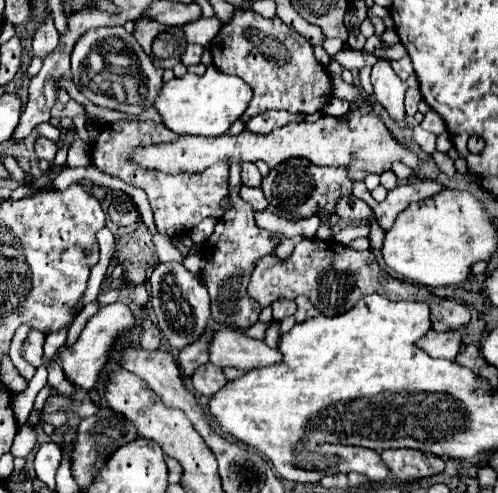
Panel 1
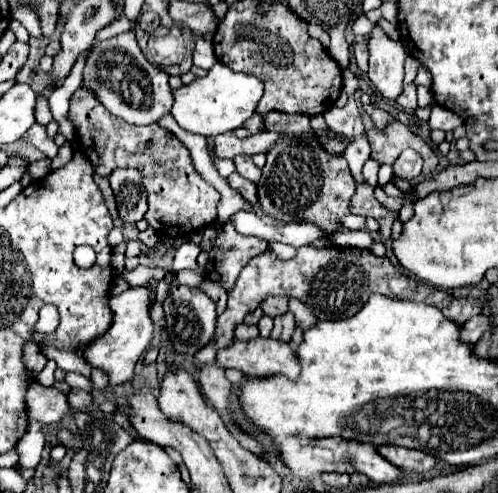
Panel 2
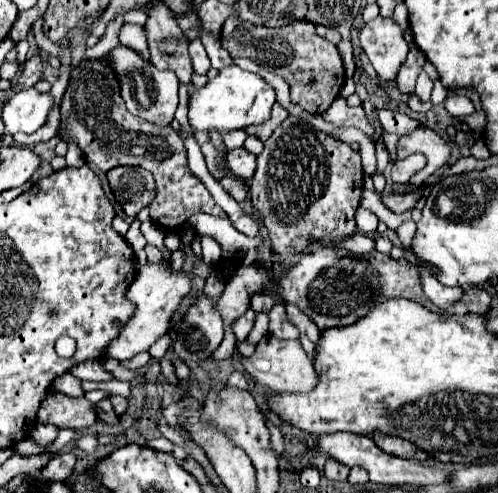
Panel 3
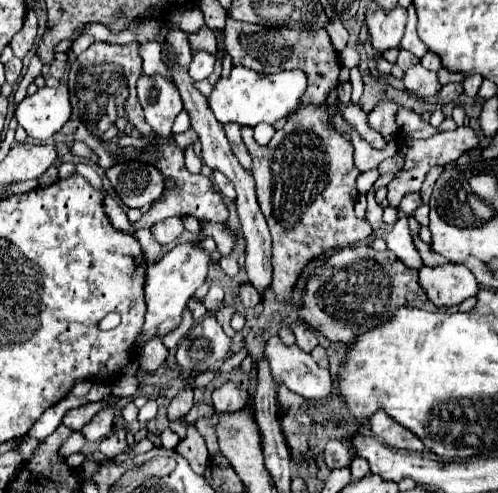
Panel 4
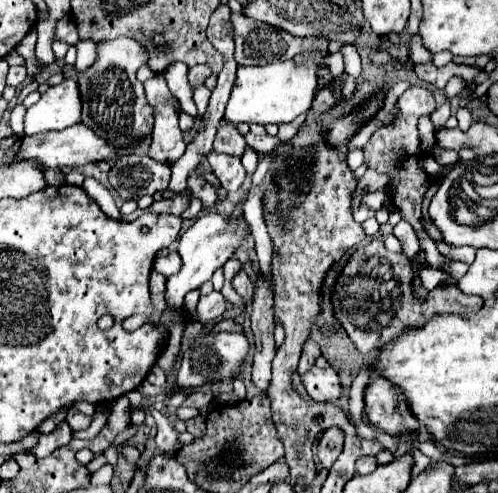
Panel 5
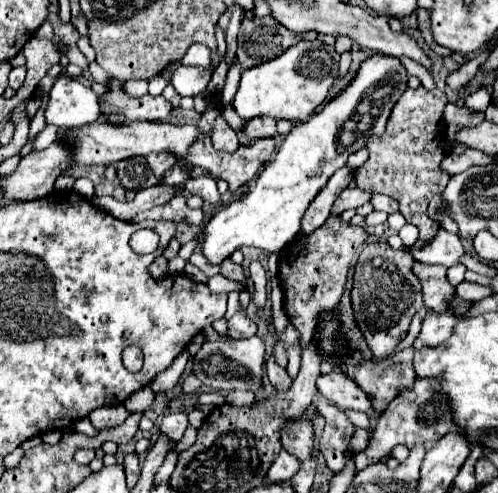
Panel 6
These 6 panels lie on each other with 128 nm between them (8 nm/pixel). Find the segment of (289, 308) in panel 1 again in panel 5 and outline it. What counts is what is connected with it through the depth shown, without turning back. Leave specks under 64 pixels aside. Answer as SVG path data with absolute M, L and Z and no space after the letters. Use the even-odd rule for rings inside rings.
M240 270L240 272L234 276L234 280L232 280L232 286L234 286L234 290L236 290L236 292L242 296L244 304L248 306L248 304L250 304L250 300L252 300L254 288L252 288L252 280L248 278L248 274L246 274L244 270Z

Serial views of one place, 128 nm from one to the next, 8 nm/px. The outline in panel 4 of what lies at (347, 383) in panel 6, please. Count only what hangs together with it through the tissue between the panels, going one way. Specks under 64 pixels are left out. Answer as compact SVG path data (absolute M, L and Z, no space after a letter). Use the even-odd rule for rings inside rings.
M272 336L264 344L264 358L278 386L282 384L306 400L324 400L330 396L330 372L320 368L296 344L286 346L278 336Z

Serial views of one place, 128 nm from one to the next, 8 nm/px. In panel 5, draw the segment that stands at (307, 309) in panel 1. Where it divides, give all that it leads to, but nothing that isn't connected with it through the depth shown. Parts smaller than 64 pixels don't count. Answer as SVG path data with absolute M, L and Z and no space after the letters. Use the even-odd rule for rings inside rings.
M308 338L308 340L304 342L304 346L302 346L302 356L300 356L298 372L304 374L310 366L314 366L314 362L316 362L318 356L320 356L320 348L318 348L318 344L316 344L312 338Z

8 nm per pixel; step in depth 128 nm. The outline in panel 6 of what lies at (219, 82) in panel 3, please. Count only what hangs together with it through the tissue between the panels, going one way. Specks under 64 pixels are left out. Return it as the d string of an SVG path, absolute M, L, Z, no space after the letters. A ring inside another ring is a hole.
M320 40L298 42L280 58L244 70L232 106L242 120L272 116L276 120L304 122L314 114L316 106L324 102L330 86L334 84L338 74L338 60L340 54L334 50L334 46L322 44Z

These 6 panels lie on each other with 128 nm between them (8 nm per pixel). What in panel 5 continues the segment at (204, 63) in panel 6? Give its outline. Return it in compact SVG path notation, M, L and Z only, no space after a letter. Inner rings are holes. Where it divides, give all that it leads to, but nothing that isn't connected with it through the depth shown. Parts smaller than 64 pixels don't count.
M172 62L162 74L170 92L178 98L182 110L186 114L190 114L192 118L196 118L198 112L196 112L196 104L192 100L192 88L188 84L188 66L184 62Z

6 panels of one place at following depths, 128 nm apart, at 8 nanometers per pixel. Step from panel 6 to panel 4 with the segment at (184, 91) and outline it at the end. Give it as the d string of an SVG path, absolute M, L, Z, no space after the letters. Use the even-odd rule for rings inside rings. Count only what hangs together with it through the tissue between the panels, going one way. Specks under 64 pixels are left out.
M194 52L192 54L192 62L188 66L190 76L194 80L208 78L212 74L212 70L214 70L214 62L216 62L216 58L212 54L208 54L208 52Z

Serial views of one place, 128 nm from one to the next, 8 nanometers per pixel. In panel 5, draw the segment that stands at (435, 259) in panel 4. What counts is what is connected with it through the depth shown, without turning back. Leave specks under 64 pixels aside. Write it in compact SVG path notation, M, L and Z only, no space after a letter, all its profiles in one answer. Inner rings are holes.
M448 262L448 264L444 264L440 270L448 272L454 280L460 280L460 278L466 274L468 266L466 266L466 264L462 264L462 262Z

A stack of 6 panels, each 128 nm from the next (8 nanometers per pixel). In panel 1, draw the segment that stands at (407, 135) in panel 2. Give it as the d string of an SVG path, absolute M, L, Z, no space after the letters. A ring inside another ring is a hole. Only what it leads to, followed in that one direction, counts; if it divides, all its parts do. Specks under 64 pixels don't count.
M348 110L344 114L346 122L336 120L332 116L320 116L316 122L290 122L266 136L252 134L248 130L240 132L238 136L224 134L220 138L202 138L202 136L178 136L174 142L168 144L150 144L138 146L130 160L136 166L158 170L164 174L180 174L180 172L204 172L208 166L216 162L258 162L264 160L270 168L286 162L290 158L304 158L316 166L344 166L348 170L348 180L362 182L368 174L382 174L390 170L394 162L404 162L410 168L418 168L418 156L410 152L406 146L398 144L390 132L386 130L384 122L364 110Z

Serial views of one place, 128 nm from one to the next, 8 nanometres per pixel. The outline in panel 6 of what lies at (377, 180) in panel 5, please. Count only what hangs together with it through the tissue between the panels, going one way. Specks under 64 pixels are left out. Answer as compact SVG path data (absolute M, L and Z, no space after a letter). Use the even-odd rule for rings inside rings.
M344 188L340 192L340 196L336 198L336 202L332 204L332 214L342 214L348 208L358 208L364 202L368 202L372 198L372 190L362 190L362 188Z

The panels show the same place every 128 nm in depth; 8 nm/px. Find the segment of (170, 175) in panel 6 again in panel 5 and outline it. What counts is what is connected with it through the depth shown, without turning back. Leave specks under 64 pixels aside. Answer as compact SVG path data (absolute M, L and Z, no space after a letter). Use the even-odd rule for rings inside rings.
M128 154L110 168L110 184L122 200L138 200L144 194L156 194L168 188L170 166L150 156Z

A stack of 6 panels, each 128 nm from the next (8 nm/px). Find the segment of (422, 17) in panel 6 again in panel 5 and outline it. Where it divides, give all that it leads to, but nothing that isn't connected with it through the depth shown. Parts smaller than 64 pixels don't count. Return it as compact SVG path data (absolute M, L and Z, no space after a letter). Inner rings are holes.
M412 36L410 38L410 48L408 48L408 58L416 64L422 64L422 62L430 62L432 60L432 52L428 52L420 40L420 36Z

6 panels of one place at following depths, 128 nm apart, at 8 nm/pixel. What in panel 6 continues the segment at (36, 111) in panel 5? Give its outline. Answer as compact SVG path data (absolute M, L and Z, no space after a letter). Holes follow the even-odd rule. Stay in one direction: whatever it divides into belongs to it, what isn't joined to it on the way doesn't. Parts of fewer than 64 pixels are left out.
M60 76L48 94L44 108L46 124L60 128L76 128L100 118L100 102L90 86L70 76Z

